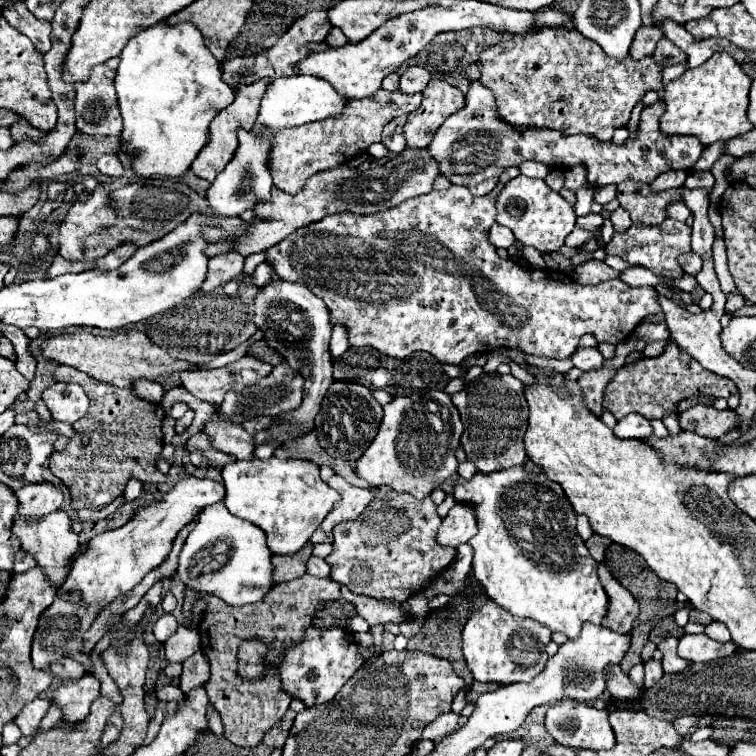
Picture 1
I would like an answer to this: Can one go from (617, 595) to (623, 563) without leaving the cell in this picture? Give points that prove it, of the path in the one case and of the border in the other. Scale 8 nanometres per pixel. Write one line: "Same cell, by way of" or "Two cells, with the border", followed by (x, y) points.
Two cells, with the border (603, 562), (610, 570), (610, 573), (638, 600), (639, 615), (632, 625), (630, 635)

